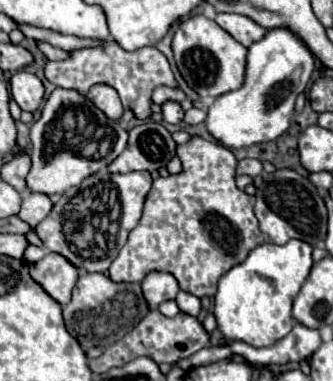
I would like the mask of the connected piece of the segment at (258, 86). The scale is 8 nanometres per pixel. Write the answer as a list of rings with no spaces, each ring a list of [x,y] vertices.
[[[271,28],[247,52],[247,74],[239,90],[219,96],[207,110],[207,132],[225,148],[243,148],[279,138],[293,116],[295,98],[315,70],[315,56],[289,28]]]

